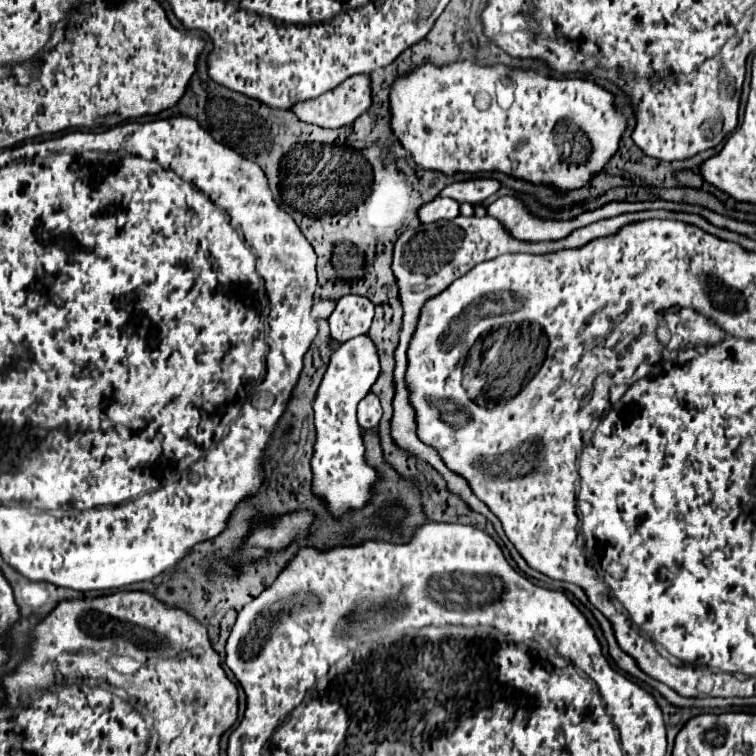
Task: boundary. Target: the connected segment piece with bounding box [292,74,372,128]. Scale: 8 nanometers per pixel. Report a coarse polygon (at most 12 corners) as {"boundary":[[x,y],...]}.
{"boundary":[[370,76],[344,80],[292,112],[308,124],[342,128],[368,112]]}

